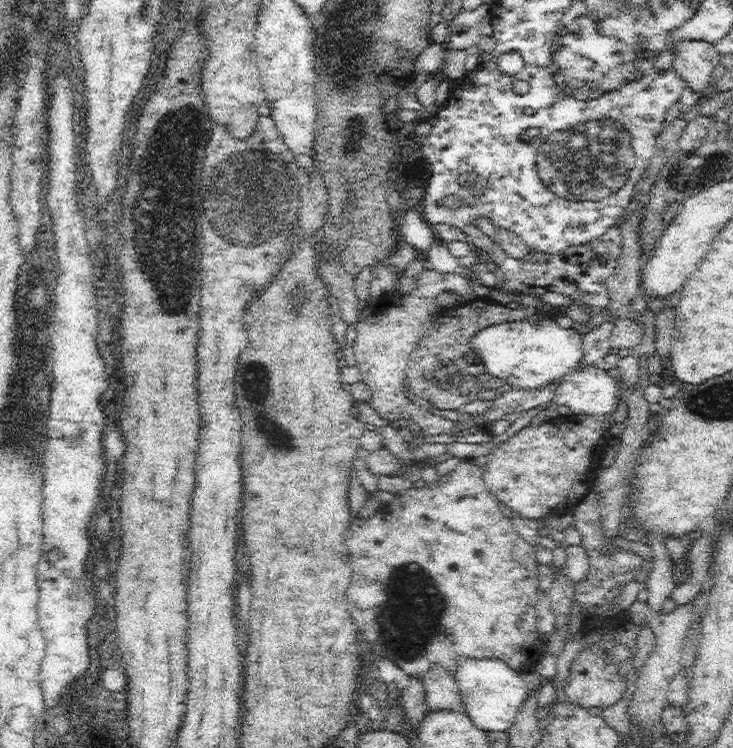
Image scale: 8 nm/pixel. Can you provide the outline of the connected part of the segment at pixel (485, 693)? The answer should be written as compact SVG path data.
M496 659L464 661L460 664L455 679L459 682L466 713L476 727L485 731L507 732L532 696L532 691L520 677L520 672Z

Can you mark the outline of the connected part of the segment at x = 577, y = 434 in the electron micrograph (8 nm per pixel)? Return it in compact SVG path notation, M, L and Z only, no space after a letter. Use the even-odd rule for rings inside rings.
M571 415L571 416L558 416L554 417L552 420L542 423L536 427L524 427L521 431L513 434L505 443L498 445L492 452L489 454L488 458L482 461L482 467L484 469L485 481L487 482L488 488L499 496L499 500L506 506L506 508L511 511L516 511L521 514L522 517L529 517L531 519L549 519L552 516L562 516L564 514L569 514L569 511L574 508L574 505L580 498L582 498L582 494L587 492L586 488L591 488L591 486L586 486L586 484L582 484L582 482L588 482L588 472L580 472L580 450L584 448L594 448L594 446L598 446L600 444L600 440L602 437L607 437L608 444L612 442L612 440L608 437L608 428L612 425L612 421L609 420L608 417L586 417L584 415ZM566 458L570 458L574 464L572 466L566 466L566 464L562 464L560 460L566 460Z

